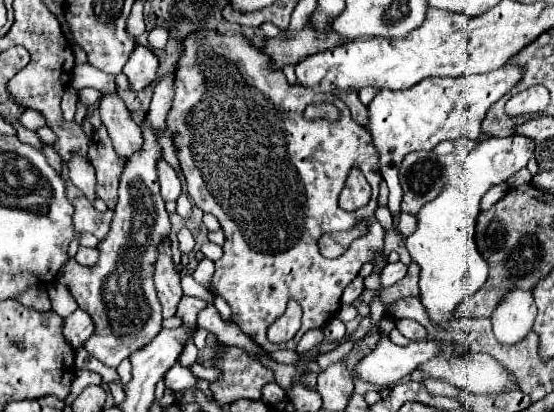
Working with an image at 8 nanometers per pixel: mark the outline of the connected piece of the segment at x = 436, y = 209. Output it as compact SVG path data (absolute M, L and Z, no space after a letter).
M520 134L508 138L478 140L474 150L468 154L468 162L462 168L462 184L444 186L432 202L422 206L420 224L416 232L406 238L406 248L412 262L420 266L420 302L424 304L426 314L438 332L444 332L444 328L448 328L448 322L454 320L456 306L466 296L472 296L488 276L488 264L478 252L474 240L482 196L492 186L506 182L512 174L526 168L528 160L534 154L534 148L536 142Z

